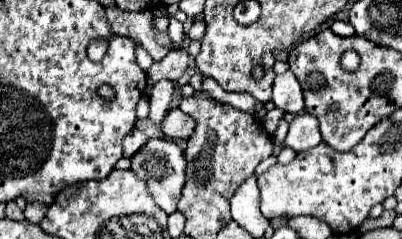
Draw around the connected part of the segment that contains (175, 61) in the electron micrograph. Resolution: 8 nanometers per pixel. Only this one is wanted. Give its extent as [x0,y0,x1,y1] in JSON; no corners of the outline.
[147,50,187,86]

